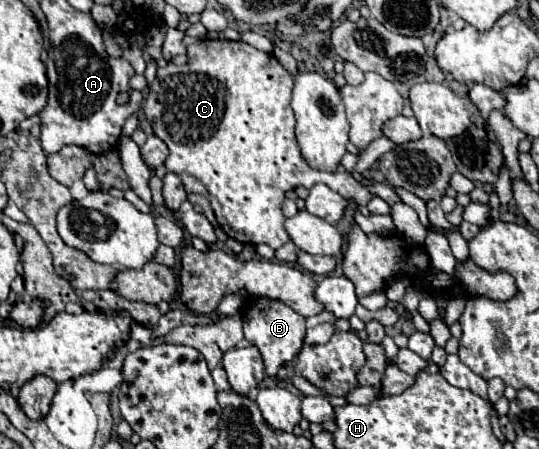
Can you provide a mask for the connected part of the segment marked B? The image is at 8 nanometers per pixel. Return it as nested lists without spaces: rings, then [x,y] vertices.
[[[256,299],[242,313],[242,319],[244,319],[246,339],[254,347],[258,347],[258,351],[262,353],[266,375],[276,375],[282,365],[290,363],[300,353],[300,349],[304,345],[304,323],[306,323],[306,319],[302,315],[298,315],[296,311],[292,311],[288,305],[284,305],[280,301],[268,301],[266,303],[266,299]]]

